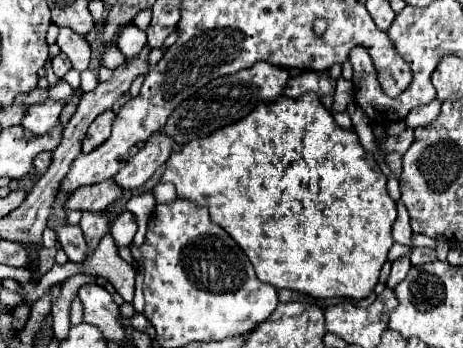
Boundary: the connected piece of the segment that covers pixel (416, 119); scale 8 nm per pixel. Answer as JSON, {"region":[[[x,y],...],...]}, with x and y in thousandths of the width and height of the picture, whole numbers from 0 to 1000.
{"region":[[[940,284],[940,290],[931,290],[927,302],[909,302],[909,307],[892,313],[892,319],[879,330],[875,359],[879,359],[883,371],[901,371],[901,365],[914,365],[914,359],[927,359],[927,353],[940,348],[940,336],[948,330],[948,319],[952,319],[952,296]]]}

